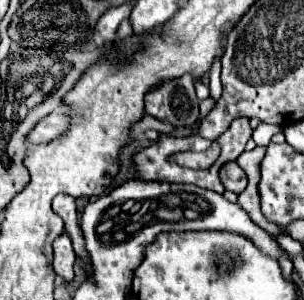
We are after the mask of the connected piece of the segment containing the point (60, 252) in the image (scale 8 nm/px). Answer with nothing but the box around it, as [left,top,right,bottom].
[53,234,75,280]

